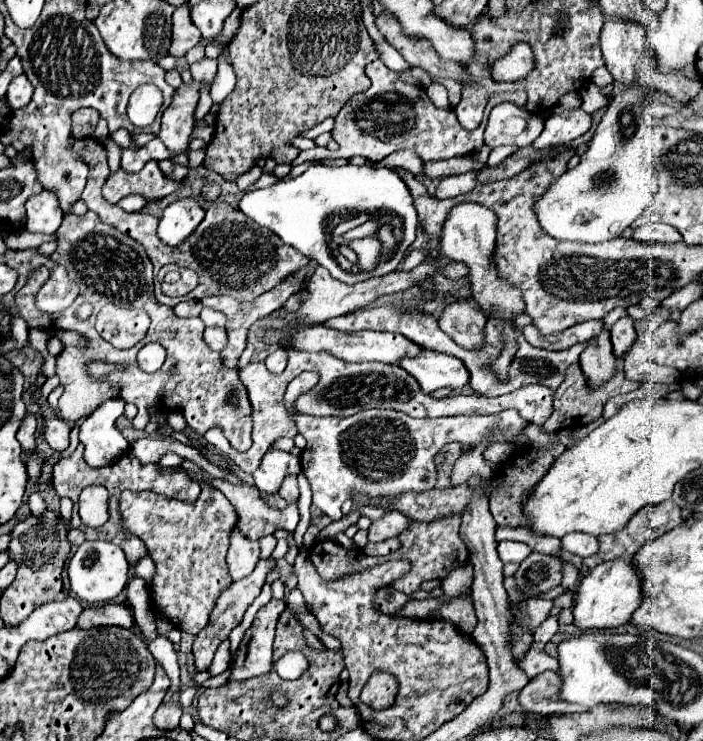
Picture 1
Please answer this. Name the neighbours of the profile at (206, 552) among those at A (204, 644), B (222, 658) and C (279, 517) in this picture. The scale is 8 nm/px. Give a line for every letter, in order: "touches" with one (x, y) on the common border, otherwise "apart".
A: touches (212, 607)
B: apart
C: touches (227, 499)

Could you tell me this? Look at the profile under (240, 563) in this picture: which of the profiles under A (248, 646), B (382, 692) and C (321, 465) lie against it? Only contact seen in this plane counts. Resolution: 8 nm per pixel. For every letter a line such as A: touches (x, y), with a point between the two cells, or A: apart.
A: apart
B: apart
C: apart

